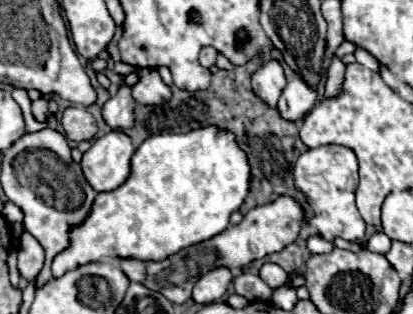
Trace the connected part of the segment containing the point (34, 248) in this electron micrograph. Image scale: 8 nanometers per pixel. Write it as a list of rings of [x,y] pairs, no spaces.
[[[25,231],[19,239],[19,259],[17,259],[19,275],[27,281],[33,281],[39,275],[43,261],[45,261],[43,247],[39,245],[39,241],[33,235],[29,235]]]

